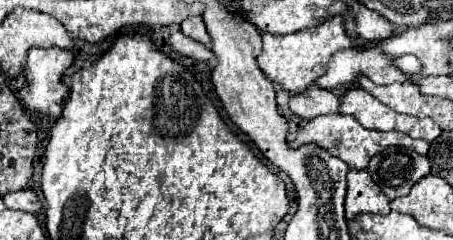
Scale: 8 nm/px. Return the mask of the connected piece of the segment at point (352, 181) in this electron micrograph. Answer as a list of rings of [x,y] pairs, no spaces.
[[[351,169],[347,175],[347,197],[345,197],[345,217],[353,219],[359,213],[379,213],[387,215],[391,211],[389,199],[373,183],[367,171]]]

